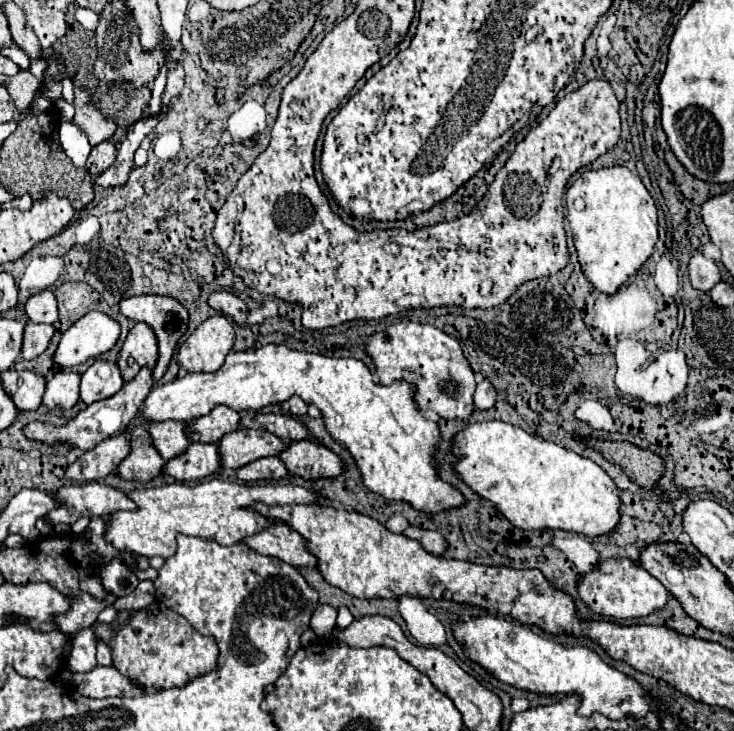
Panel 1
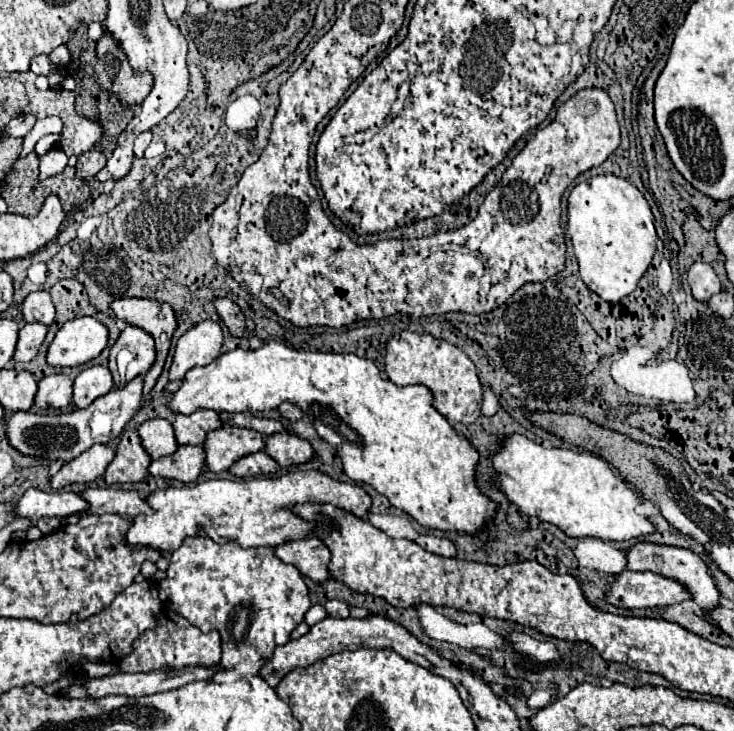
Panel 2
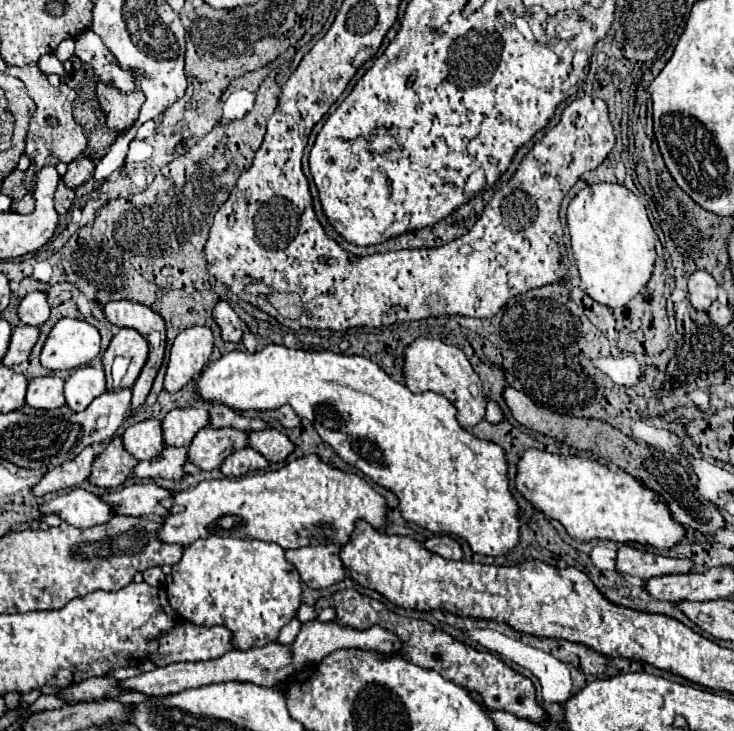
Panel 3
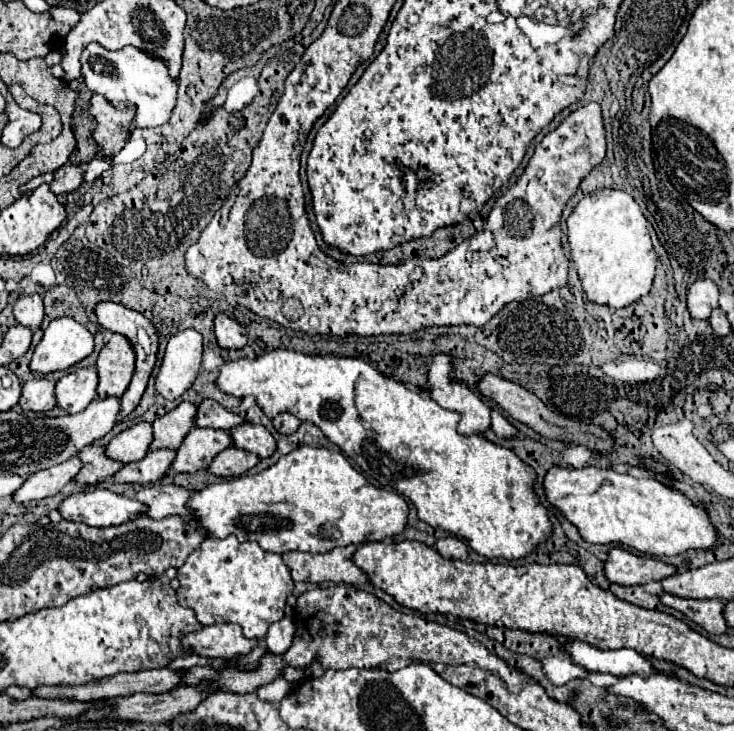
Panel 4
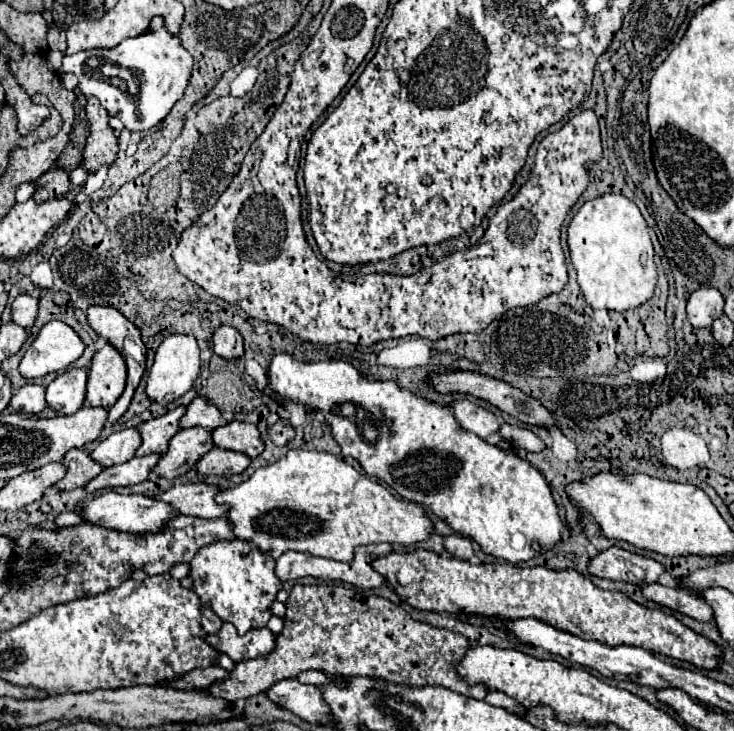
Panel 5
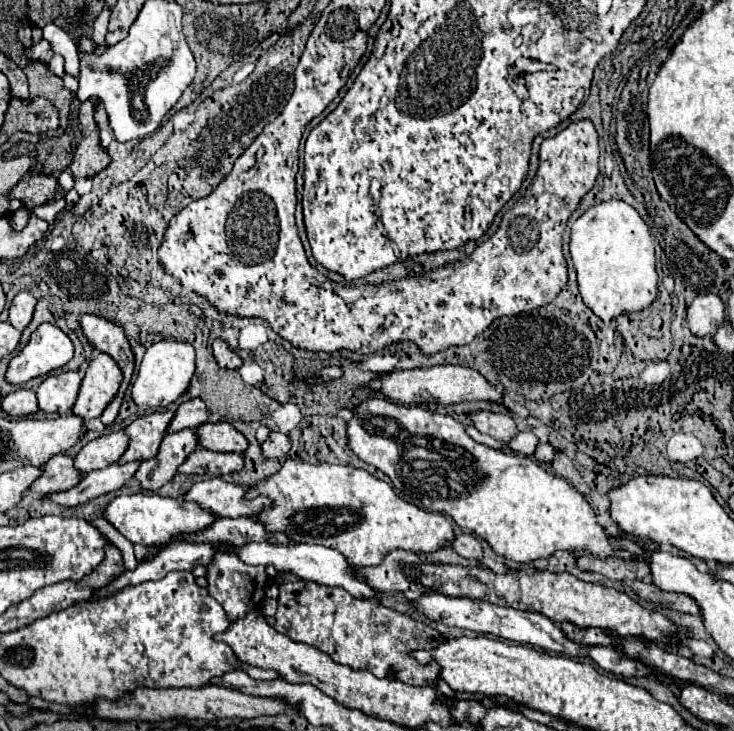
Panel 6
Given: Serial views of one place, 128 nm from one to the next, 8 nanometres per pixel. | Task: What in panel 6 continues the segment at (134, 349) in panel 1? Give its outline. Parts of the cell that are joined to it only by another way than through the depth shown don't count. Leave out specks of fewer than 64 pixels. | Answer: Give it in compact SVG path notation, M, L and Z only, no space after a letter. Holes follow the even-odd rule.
M96 354L86 368L86 376L82 380L72 414L80 416L84 424L88 424L92 418L98 418L116 396L120 382L122 372L114 360L108 354Z

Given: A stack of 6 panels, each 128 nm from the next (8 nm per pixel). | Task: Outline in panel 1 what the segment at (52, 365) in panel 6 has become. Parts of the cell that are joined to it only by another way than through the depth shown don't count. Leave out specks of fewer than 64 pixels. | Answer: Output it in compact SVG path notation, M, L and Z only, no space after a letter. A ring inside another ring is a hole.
M88 312L74 322L64 334L54 352L54 362L62 368L72 368L90 358L108 352L120 336L116 320L102 312Z

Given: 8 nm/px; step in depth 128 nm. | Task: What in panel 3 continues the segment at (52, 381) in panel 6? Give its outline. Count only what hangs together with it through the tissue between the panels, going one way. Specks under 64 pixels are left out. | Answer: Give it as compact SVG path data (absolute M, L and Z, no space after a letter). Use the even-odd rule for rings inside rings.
M82 366L64 382L66 406L74 412L82 412L90 406L90 402L96 396L104 394L104 390L106 390L104 370L94 366Z

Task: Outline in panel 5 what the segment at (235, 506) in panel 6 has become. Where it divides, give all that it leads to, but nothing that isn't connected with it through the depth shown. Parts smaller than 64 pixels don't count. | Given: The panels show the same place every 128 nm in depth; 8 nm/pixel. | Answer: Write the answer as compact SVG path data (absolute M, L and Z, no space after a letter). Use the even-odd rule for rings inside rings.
M196 482L172 486L166 492L158 492L154 498L172 504L180 514L198 518L220 518L228 514L228 508L216 504L216 494L220 494L220 486Z

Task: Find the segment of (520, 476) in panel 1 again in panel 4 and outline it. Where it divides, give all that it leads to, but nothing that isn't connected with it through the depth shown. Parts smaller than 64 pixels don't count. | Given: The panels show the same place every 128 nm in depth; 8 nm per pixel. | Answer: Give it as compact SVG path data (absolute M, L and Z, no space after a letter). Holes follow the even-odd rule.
M552 466L544 478L544 490L550 504L554 504L574 526L578 526L580 536L592 544L620 542L652 556L676 556L688 550L708 550L718 540L716 526L710 522L710 516L702 506L696 506L686 494L664 486L654 478L634 478L630 474L618 474L614 470L594 466L580 470Z

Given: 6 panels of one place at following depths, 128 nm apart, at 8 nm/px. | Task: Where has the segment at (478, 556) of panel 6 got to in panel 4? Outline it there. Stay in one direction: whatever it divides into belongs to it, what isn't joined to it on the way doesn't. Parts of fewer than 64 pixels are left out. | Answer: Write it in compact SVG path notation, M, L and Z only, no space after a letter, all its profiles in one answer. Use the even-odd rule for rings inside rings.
M446 536L442 540L438 540L436 550L444 556L444 558L454 558L454 560L468 560L468 548L466 544L456 538L456 536Z

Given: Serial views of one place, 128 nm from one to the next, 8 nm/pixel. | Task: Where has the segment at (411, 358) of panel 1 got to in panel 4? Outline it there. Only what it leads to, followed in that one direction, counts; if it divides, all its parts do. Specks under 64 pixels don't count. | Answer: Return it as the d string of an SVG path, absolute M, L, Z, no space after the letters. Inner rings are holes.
M436 354L430 362L426 392L446 410L460 414L458 432L464 436L484 434L490 428L490 406L472 390L450 378L452 358Z

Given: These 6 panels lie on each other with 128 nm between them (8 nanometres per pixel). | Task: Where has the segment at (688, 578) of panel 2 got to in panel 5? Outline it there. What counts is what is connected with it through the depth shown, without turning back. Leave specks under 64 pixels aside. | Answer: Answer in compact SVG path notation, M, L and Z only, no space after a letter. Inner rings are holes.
M612 546L590 558L588 572L600 578L642 586L644 582L658 582L658 576L664 572L664 566L652 558L644 558L640 554L632 554L628 550Z

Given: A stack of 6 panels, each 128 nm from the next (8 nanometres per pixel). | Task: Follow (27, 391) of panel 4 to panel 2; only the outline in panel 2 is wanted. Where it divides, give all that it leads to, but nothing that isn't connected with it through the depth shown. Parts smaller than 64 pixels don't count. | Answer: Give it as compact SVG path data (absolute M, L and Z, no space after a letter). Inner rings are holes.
M52 374L38 382L34 404L38 408L66 408L72 402L72 380L66 374Z

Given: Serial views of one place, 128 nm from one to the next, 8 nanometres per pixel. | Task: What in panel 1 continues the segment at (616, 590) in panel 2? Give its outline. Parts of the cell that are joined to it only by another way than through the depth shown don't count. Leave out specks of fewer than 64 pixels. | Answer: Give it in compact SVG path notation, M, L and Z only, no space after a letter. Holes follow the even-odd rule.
M628 558L604 560L600 562L598 568L582 574L582 580L578 584L578 594L594 614L624 618L624 620L648 616L664 608L664 604L672 596L660 580L656 580L652 574L648 574L644 568L640 568L636 562Z

